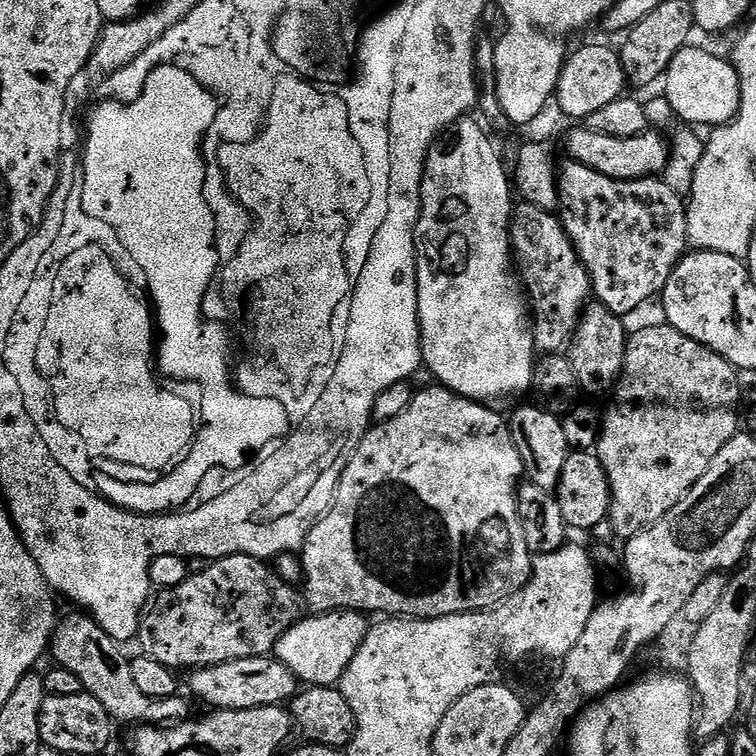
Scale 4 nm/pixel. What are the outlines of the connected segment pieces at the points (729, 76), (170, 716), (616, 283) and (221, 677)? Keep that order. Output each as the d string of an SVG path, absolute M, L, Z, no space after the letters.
M685 46L678 54L674 54L674 62L670 62L666 76L672 79L672 89L666 92L673 113L684 119L688 126L708 124L719 126L728 124L740 109L740 83L734 66L727 59L711 56L704 48Z
M91 615L68 616L59 621L52 634L50 656L53 656L59 667L70 670L70 674L78 674L78 682L82 682L84 691L88 692L111 714L113 721L120 720L127 726L141 724L158 724L171 726L179 721L189 719L188 704L180 694L163 700L162 698L146 698L138 686L134 686L134 678L130 678L131 659L120 653L121 645L102 630L98 621Z
M565 165L558 172L560 221L592 279L592 296L614 314L628 318L647 300L663 293L670 274L689 251L685 197L675 193L663 178L615 180L590 170L590 166Z
M271 655L242 658L234 662L222 662L218 666L198 668L191 673L188 684L192 692L212 710L250 710L262 706L284 706L298 691L295 674L280 660Z

